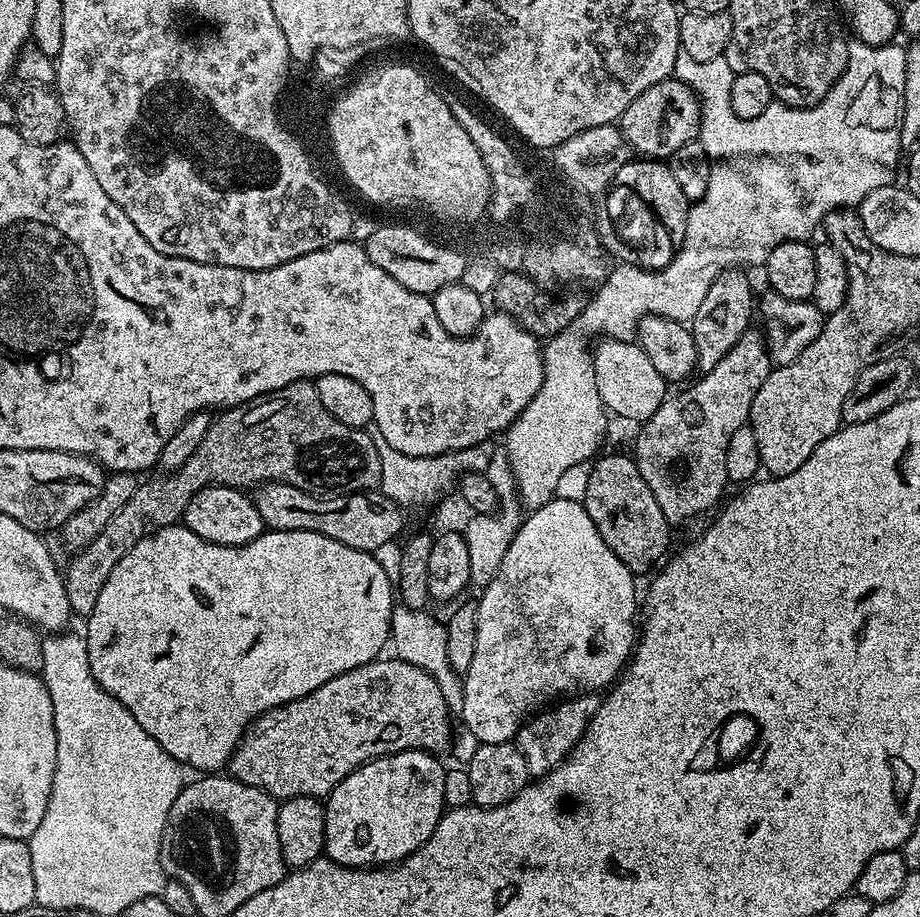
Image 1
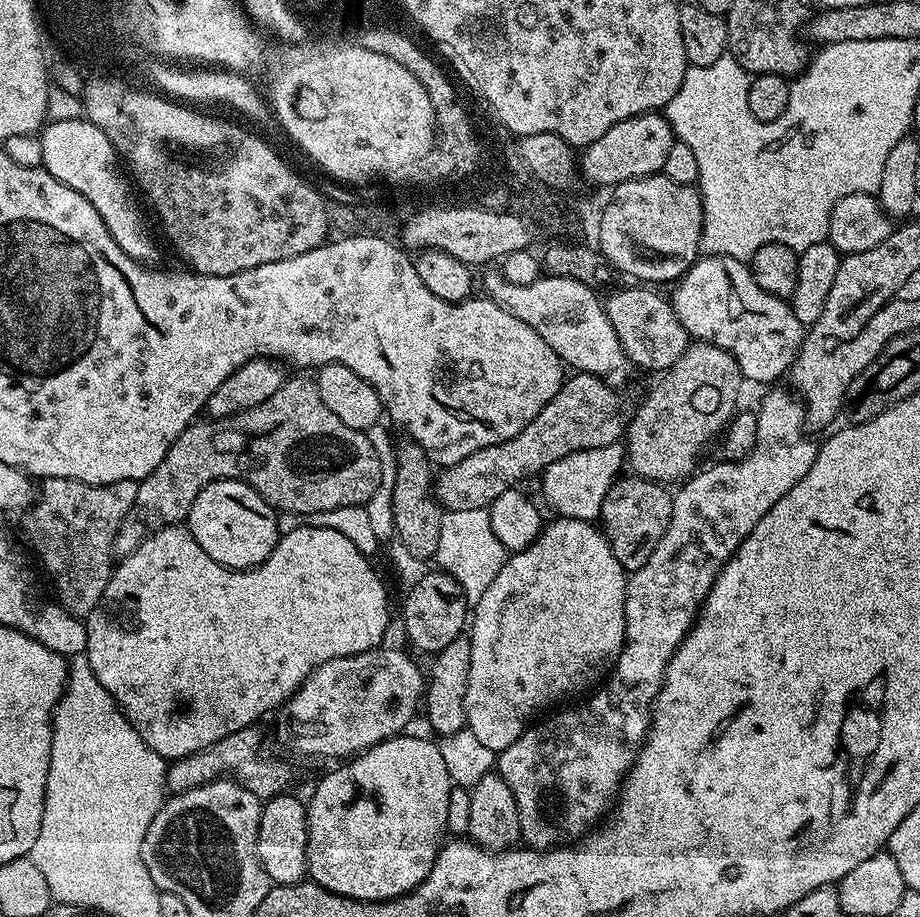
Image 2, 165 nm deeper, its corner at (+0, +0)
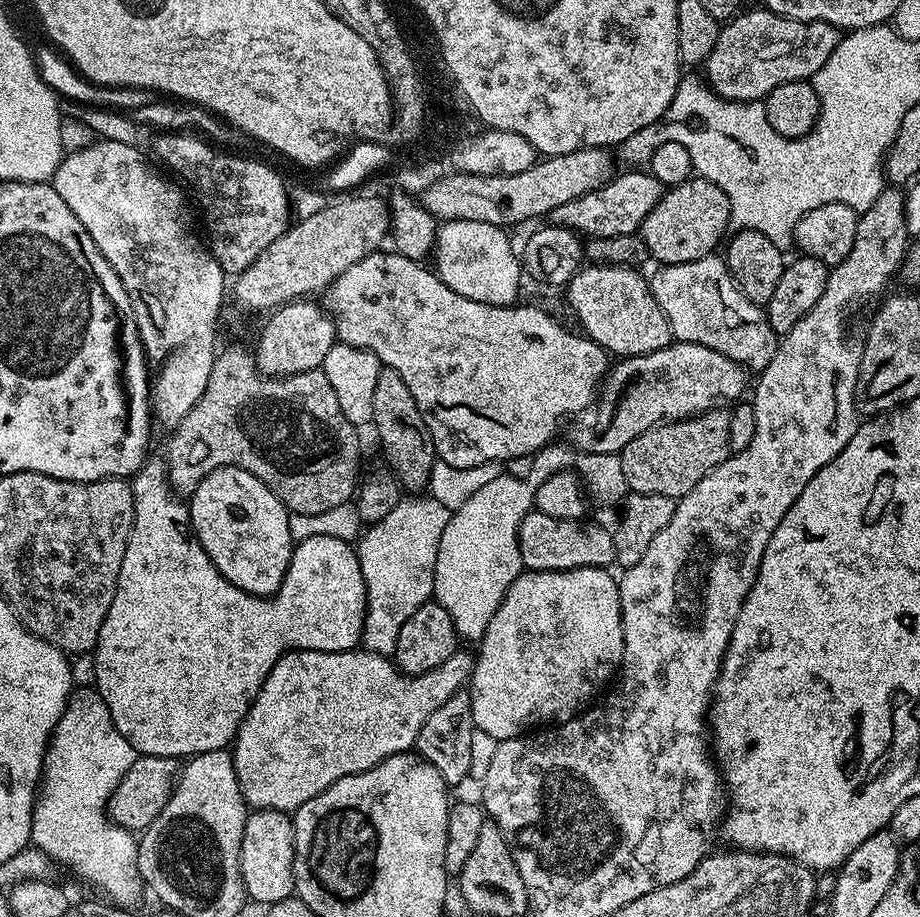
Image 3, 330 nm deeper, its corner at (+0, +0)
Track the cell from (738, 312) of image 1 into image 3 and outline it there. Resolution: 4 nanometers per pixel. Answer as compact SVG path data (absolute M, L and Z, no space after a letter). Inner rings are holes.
M723 407L714 408L700 416L687 420L673 420L638 434L634 442L626 445L619 458L622 474L626 474L629 492L662 494L679 498L694 490L714 466L718 466L730 455L730 415Z

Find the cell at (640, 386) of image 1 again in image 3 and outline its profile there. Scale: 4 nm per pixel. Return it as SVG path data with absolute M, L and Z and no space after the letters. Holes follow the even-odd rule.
M445 220L436 229L434 247L434 271L440 280L454 294L482 302L490 306L506 308L517 303L520 296L520 276L522 260L512 249L503 227L490 222L470 222L469 220Z

